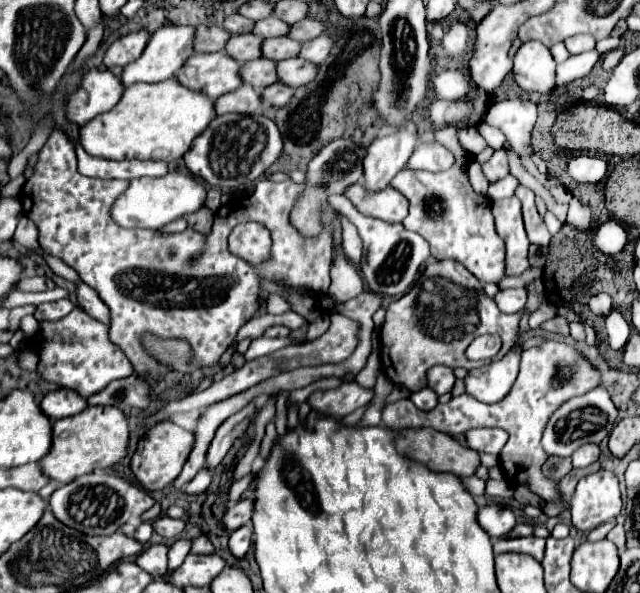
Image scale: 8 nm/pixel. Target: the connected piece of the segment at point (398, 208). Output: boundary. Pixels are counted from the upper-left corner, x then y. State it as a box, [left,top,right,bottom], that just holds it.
[344,183,408,223]

